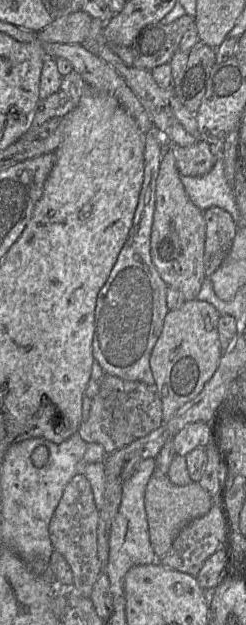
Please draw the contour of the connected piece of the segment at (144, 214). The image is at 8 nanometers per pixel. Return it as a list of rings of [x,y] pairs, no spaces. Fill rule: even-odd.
[[[154,125],[145,134],[144,177],[132,226],[110,275],[100,289],[95,309],[96,328],[92,350],[94,359],[105,374],[124,380],[155,384],[150,368],[152,349],[163,330],[169,309],[166,303],[168,285],[154,266],[151,254],[151,229],[156,202],[156,180],[161,157],[167,145],[163,133]]]

